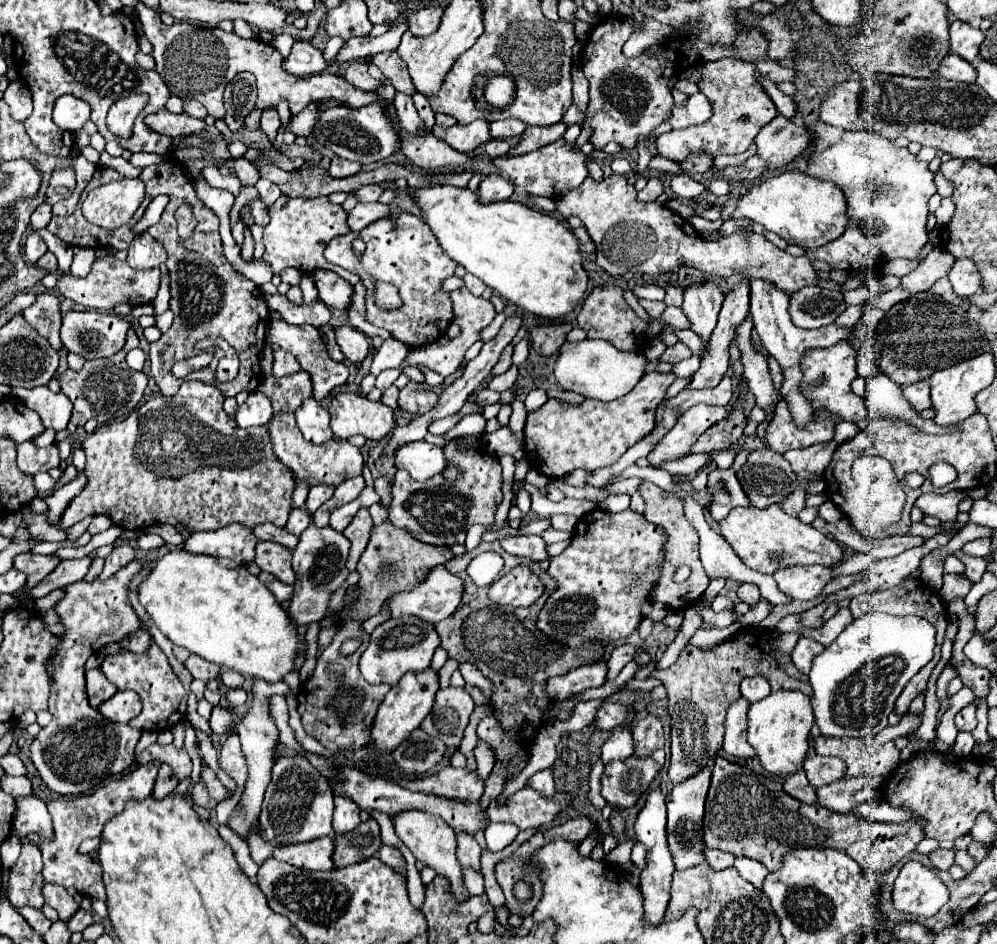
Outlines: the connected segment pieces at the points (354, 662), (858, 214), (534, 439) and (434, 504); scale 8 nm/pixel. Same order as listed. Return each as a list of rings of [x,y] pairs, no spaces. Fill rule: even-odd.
[[[358,619],[342,621],[332,643],[318,657],[314,673],[310,675],[310,679],[306,679],[300,685],[302,689],[298,693],[298,713],[302,717],[304,731],[332,751],[340,751],[340,749],[352,751],[352,749],[368,747],[372,743],[370,739],[372,721],[376,717],[378,705],[382,703],[386,691],[390,691],[390,685],[370,685],[358,671],[358,659],[368,647],[368,643],[370,643],[370,635],[362,631],[362,621]],[[346,639],[362,639],[362,647],[350,657],[342,657],[338,653],[342,641]]]
[[[844,131],[842,139],[834,145],[830,145],[822,153],[812,153],[810,159],[806,161],[804,173],[810,177],[816,177],[820,181],[830,181],[844,189],[842,193],[846,195],[846,205],[848,205],[848,227],[846,231],[832,243],[820,249],[808,249],[806,255],[810,261],[826,261],[834,269],[844,269],[848,267],[852,271],[858,269],[872,270],[882,263],[888,263],[892,259],[914,259],[922,245],[928,241],[928,231],[926,231],[926,213],[928,213],[928,199],[936,193],[934,185],[934,173],[928,169],[928,163],[918,161],[908,149],[896,147],[892,141],[880,137],[876,131]],[[868,181],[874,183],[884,183],[886,191],[884,195],[872,195],[868,189]]]
[[[644,373],[636,387],[610,403],[586,399],[580,405],[570,405],[558,399],[548,399],[538,411],[530,413],[524,427],[524,451],[532,469],[546,477],[566,477],[574,469],[594,471],[612,465],[628,447],[648,435],[656,421],[656,407],[666,397],[674,373]]]
[[[450,441],[444,447],[446,467],[458,467],[462,477],[458,483],[448,483],[442,473],[430,477],[428,481],[416,481],[404,471],[396,473],[396,481],[392,487],[392,505],[390,505],[390,521],[406,529],[414,539],[430,545],[446,545],[452,547],[456,543],[464,543],[466,531],[472,525],[494,525],[496,507],[502,501],[502,469],[494,455],[482,449],[466,449],[460,451],[456,441]]]

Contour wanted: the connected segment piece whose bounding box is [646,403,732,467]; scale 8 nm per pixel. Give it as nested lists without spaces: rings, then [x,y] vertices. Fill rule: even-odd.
[[[732,403],[726,407],[718,405],[694,405],[688,411],[684,411],[676,425],[662,437],[662,441],[656,445],[656,449],[646,457],[652,467],[660,467],[664,461],[682,459],[686,457],[688,449],[696,443],[696,439],[712,425],[724,421],[732,411]]]

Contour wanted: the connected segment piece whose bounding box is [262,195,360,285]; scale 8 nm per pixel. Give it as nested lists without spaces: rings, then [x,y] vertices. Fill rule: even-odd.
[[[280,195],[278,201],[268,211],[270,213],[270,223],[264,227],[264,235],[262,235],[262,241],[266,245],[262,261],[266,261],[270,265],[274,275],[278,275],[286,267],[294,267],[302,273],[312,273],[316,269],[330,269],[330,271],[338,273],[342,279],[346,279],[348,283],[352,283],[352,285],[358,283],[360,279],[354,273],[324,261],[324,249],[334,239],[334,235],[348,233],[344,211],[341,205],[332,205],[326,197],[290,199],[286,195]]]

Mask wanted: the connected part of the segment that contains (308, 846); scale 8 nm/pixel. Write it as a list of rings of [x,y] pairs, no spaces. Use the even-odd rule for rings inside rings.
[[[322,837],[306,843],[292,843],[292,845],[274,845],[272,857],[278,861],[286,861],[300,869],[310,871],[332,871],[332,839]]]

